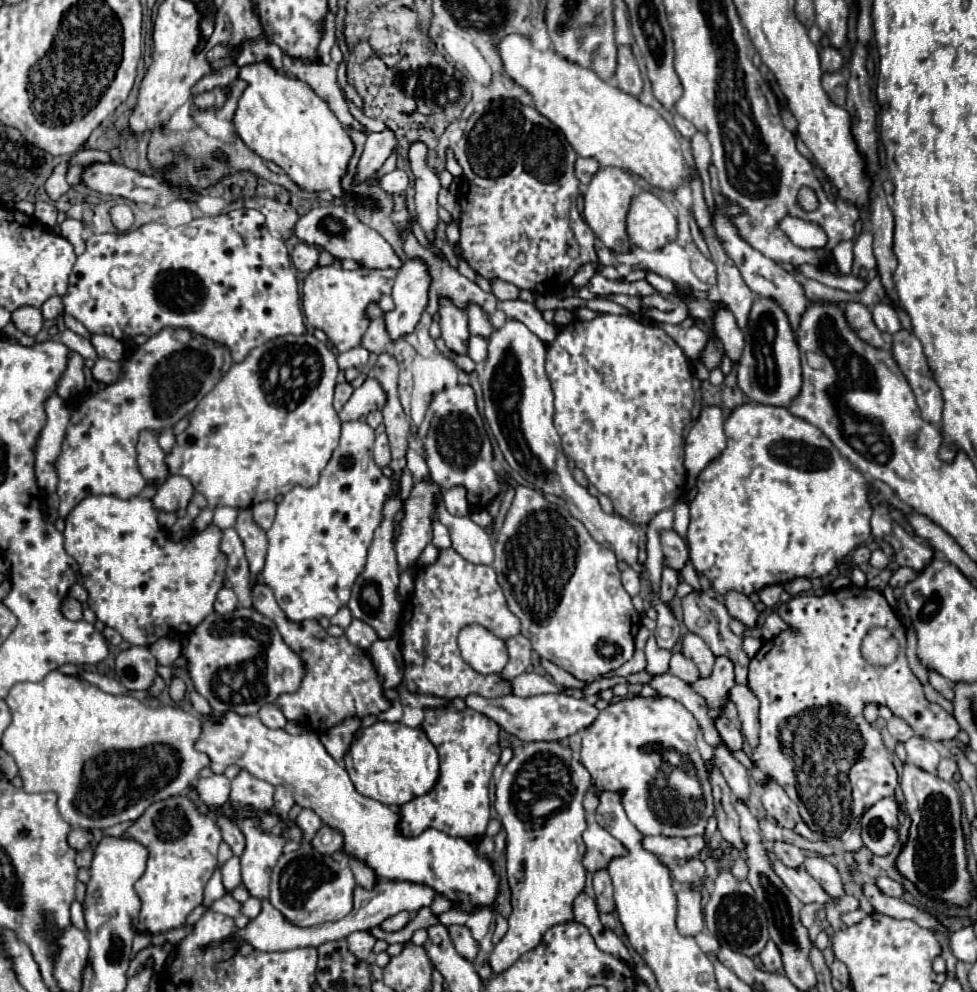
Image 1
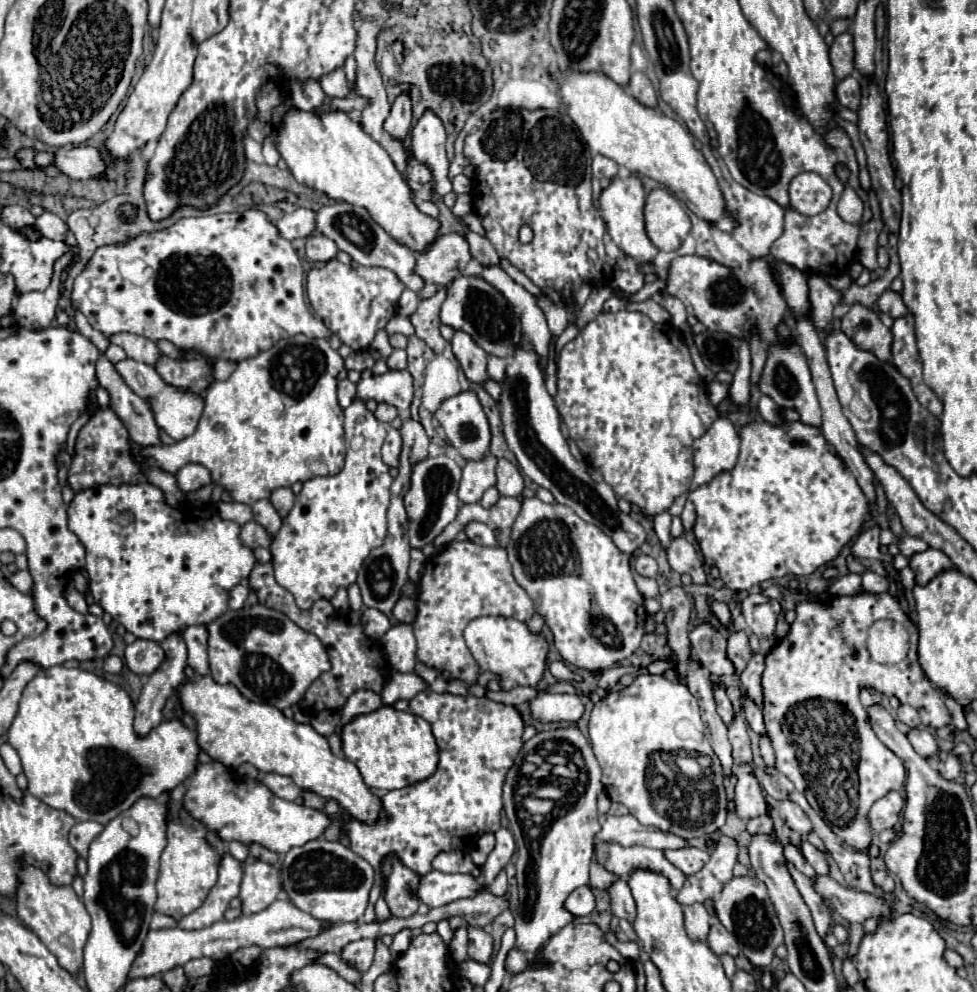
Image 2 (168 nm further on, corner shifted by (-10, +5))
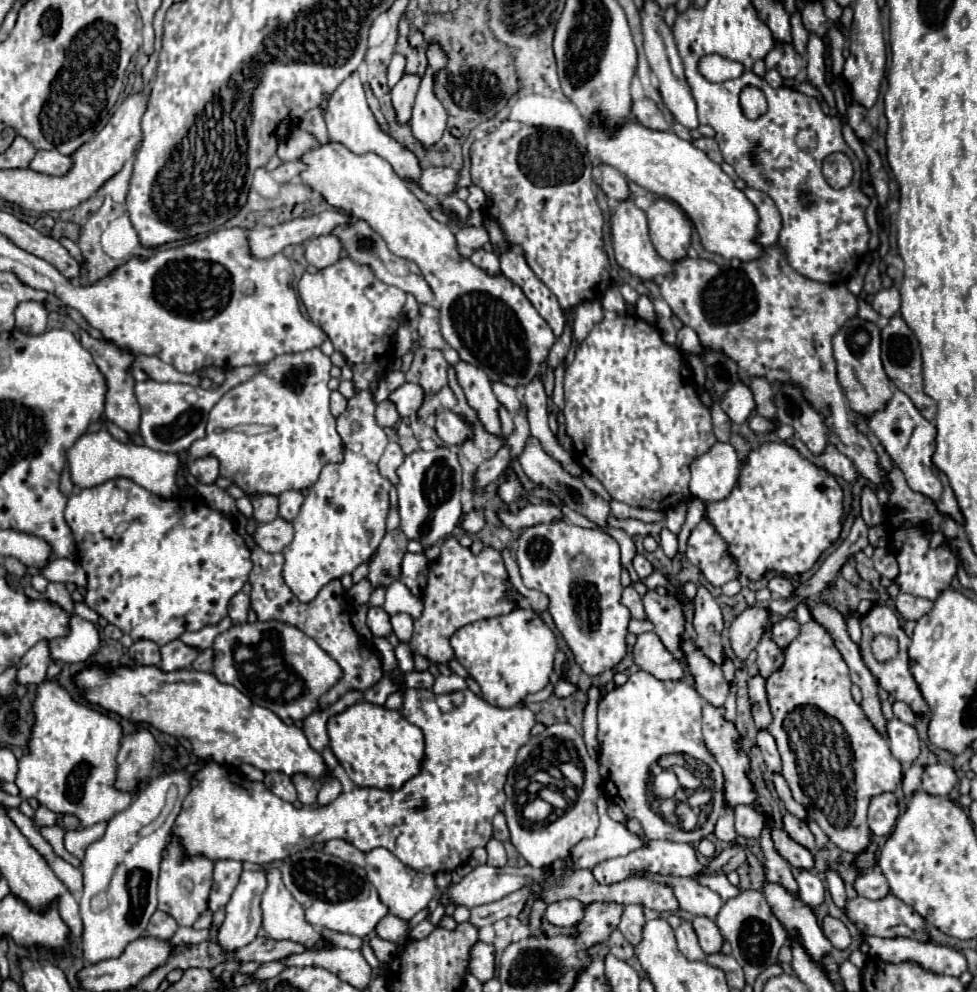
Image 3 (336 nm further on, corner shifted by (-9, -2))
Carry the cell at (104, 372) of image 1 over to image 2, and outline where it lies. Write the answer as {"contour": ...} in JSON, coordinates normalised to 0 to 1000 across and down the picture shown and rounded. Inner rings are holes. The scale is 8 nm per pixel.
{"contour":[[[128,362],[124,366],[118,368],[118,372],[124,376],[124,380],[128,382],[128,386],[142,398],[146,400],[157,418],[159,418],[159,426],[163,432],[167,432],[175,443],[179,445],[185,445],[193,439],[200,436],[202,432],[202,426],[204,426],[204,420],[206,420],[206,414],[208,414],[208,400],[204,396],[198,396],[198,394],[189,394],[189,392],[181,392],[173,386],[169,386],[165,382],[165,378],[159,374],[159,370],[155,368],[148,368],[148,366],[142,366],[142,364],[136,364],[136,362]]]}

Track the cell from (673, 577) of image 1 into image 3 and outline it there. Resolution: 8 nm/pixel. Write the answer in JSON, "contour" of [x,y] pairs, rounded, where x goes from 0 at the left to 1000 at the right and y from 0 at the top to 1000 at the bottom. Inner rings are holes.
{"contour":[[[663,595],[659,601],[659,615],[665,627],[669,629],[669,637],[678,645],[678,649],[694,663],[694,667],[700,671],[700,688],[710,692],[710,683],[702,679],[702,667],[698,667],[698,643],[700,643],[700,617],[698,609],[688,599],[671,599],[669,595]]]}

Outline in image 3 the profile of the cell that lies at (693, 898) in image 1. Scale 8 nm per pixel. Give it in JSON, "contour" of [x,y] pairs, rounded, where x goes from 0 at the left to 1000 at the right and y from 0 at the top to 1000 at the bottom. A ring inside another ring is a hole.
{"contour":[[[700,927],[694,938],[692,938],[692,948],[694,948],[694,956],[696,960],[704,966],[704,968],[721,968],[723,962],[719,960],[719,956],[714,954],[714,942],[710,942],[710,935],[706,933],[704,927]]]}

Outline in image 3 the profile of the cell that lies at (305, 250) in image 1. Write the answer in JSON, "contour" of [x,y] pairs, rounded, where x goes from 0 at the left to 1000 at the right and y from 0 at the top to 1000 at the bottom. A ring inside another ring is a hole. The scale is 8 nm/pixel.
{"contour":[[[340,236],[325,238],[315,244],[313,262],[315,262],[315,266],[319,266],[323,270],[334,270],[334,268],[346,264],[348,252],[350,252],[350,246],[344,238],[340,238]]]}

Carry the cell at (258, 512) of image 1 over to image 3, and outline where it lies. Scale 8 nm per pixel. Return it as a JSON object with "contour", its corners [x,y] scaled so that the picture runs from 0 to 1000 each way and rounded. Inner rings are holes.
{"contour":[[[297,494],[297,496],[289,496],[289,498],[285,500],[285,504],[287,504],[285,520],[287,520],[289,524],[293,524],[293,526],[299,526],[299,524],[303,522],[307,510],[309,510],[311,500],[309,500],[307,496],[303,496],[303,494]]]}

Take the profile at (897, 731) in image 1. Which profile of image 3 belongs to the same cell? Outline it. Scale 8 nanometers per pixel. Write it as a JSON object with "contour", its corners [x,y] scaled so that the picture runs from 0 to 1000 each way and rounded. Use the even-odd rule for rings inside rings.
{"contour":[[[915,708],[915,722],[917,722],[919,726],[931,730],[931,732],[938,730],[938,722],[936,722],[936,718],[933,718],[931,712],[925,710],[925,708]]]}

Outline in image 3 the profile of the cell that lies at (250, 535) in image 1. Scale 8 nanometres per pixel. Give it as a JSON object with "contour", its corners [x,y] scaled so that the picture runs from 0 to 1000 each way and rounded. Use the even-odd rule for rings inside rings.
{"contour":[[[276,498],[260,500],[258,510],[260,510],[262,526],[278,526],[285,520],[285,502],[282,500],[276,500]]]}

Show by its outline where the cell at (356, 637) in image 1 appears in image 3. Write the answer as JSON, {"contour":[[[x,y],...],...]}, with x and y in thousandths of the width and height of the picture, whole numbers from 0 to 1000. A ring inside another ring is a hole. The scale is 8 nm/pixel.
{"contour":[[[379,613],[377,615],[377,633],[381,635],[381,641],[383,643],[389,643],[389,641],[397,641],[401,637],[401,631],[399,631],[399,621],[393,617],[393,613]]]}

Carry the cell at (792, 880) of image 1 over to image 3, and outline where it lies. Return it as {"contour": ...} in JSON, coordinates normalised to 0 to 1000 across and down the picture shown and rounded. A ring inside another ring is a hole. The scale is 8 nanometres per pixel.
{"contour":[[[909,901],[903,907],[888,907],[888,905],[874,905],[866,909],[864,915],[868,927],[886,944],[903,944],[903,946],[917,946],[917,944],[929,944],[929,946],[938,946],[942,950],[950,948],[948,942],[948,929],[946,925],[929,911],[925,911],[921,905],[917,905],[915,901]]]}

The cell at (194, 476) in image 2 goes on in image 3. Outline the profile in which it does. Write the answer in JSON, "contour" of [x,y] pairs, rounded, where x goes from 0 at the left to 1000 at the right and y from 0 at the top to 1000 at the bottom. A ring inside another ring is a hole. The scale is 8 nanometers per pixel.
{"contour":[[[205,462],[192,468],[192,476],[209,488],[217,488],[223,482],[223,464],[221,462]]]}

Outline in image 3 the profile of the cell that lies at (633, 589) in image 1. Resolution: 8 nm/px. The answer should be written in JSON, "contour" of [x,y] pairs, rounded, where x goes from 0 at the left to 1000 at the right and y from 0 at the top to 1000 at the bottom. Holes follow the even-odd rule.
{"contour":[[[651,558],[651,563],[649,563],[649,575],[651,575],[651,579],[653,579],[655,583],[661,583],[661,581],[665,581],[665,579],[669,577],[667,569],[665,569],[663,563],[659,563],[657,558]]]}

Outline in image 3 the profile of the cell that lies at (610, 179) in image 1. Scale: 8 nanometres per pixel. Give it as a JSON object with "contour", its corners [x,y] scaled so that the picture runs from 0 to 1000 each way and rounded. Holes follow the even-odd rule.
{"contour":[[[641,200],[633,206],[633,210],[628,212],[626,220],[624,220],[624,226],[626,226],[626,250],[628,250],[628,258],[631,258],[631,264],[643,272],[645,276],[657,280],[657,282],[667,282],[676,276],[686,276],[688,274],[688,264],[680,262],[673,258],[673,254],[669,252],[667,244],[665,244],[665,238],[663,238],[663,226],[661,226],[661,216],[659,212],[655,212],[651,206],[649,206],[649,200]]]}

